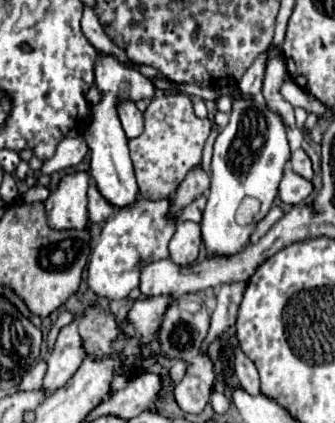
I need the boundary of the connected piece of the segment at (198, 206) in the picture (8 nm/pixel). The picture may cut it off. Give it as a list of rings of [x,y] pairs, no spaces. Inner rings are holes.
[[[198,197],[194,199],[190,205],[186,205],[180,213],[180,221],[194,221],[194,223],[200,223],[202,221],[202,211],[204,211],[204,205],[206,205],[206,197]]]

